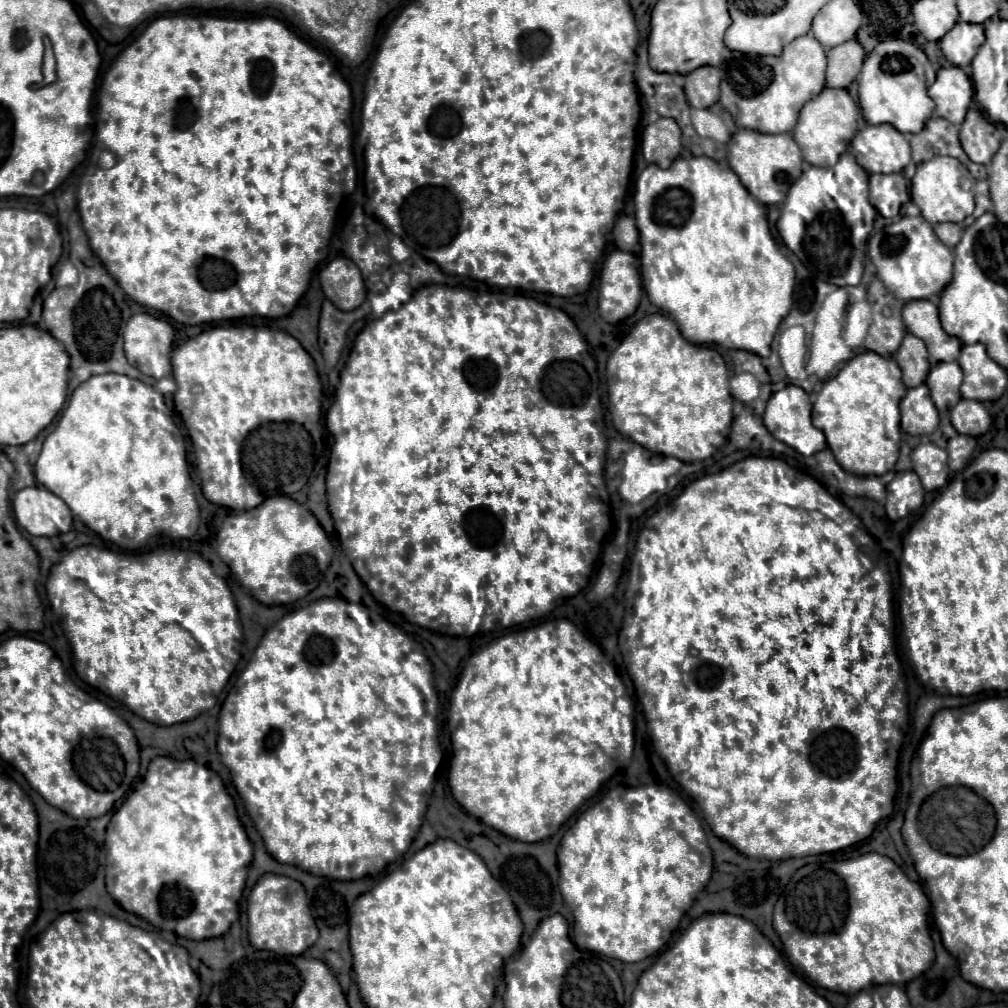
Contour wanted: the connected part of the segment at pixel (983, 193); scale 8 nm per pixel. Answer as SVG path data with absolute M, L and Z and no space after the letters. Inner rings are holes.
M936 155L930 161L918 165L916 175L912 177L912 201L922 211L922 217L928 223L956 223L960 226L970 226L976 219L988 213L988 219L994 223L998 221L991 212L982 213L983 204L993 204L988 190L987 171L986 179L974 179L970 169L962 165L954 157Z

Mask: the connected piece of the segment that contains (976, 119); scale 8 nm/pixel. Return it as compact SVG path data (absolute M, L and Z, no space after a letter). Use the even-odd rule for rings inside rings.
M970 109L960 127L960 143L970 161L986 165L998 151L1000 137L996 135L996 127L980 111Z

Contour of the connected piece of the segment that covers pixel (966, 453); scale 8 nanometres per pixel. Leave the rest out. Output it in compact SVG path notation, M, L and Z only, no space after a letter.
M956 435L956 437L952 437L948 441L948 447L946 447L950 469L952 471L960 471L968 463L974 447L976 447L976 439L970 437L970 435Z

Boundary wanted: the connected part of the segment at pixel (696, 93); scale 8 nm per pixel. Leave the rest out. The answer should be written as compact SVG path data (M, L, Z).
M698 67L686 75L686 99L696 109L706 109L718 101L720 95L720 69Z

